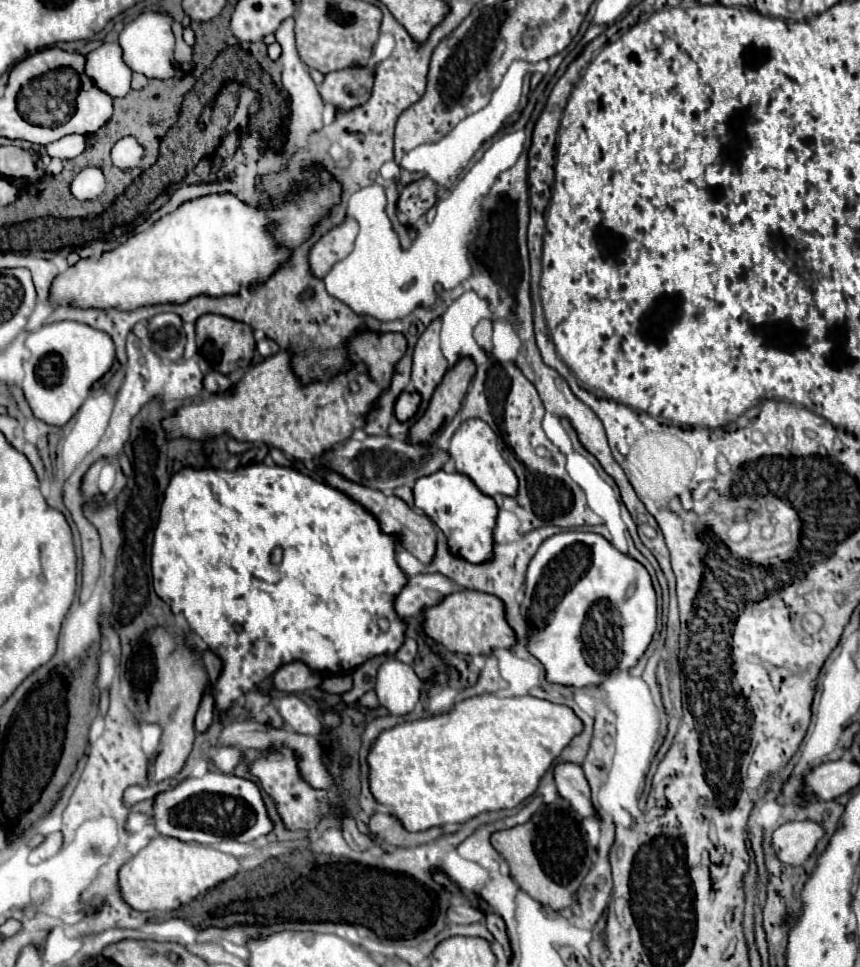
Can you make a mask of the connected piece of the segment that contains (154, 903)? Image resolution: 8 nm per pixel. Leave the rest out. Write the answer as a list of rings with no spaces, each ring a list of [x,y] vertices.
[[[157,837],[119,871],[119,885],[123,899],[137,911],[175,911],[181,905],[203,897],[219,883],[231,879],[241,861],[233,855],[221,853],[209,845],[183,843],[173,837]]]

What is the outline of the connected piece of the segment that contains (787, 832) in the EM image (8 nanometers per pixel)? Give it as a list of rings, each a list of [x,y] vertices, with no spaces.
[[[793,821],[773,833],[773,845],[783,863],[801,865],[813,855],[823,835],[823,825],[817,821]]]

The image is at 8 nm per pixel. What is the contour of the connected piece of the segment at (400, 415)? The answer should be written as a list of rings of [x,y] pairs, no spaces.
[[[401,393],[401,397],[395,403],[395,415],[399,421],[409,421],[417,409],[419,409],[421,397],[417,393]]]

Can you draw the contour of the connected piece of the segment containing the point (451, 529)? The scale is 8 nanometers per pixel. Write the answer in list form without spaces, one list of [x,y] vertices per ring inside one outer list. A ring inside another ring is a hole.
[[[437,471],[421,477],[415,487],[415,507],[419,507],[431,521],[447,535],[453,553],[461,555],[469,563],[483,563],[493,557],[493,527],[497,517],[497,505],[493,497],[481,493],[477,485],[463,473]]]

